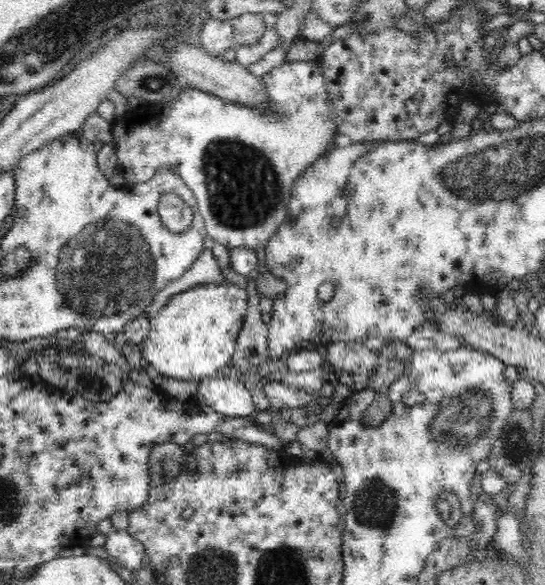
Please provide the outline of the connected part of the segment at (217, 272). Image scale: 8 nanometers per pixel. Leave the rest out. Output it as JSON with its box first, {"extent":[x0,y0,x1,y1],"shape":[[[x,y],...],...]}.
{"extent":[145,248,225,317],"shape":[[[204,248],[192,267],[187,269],[180,279],[168,283],[162,291],[153,297],[150,305],[145,309],[146,314],[148,317],[155,316],[160,308],[167,304],[168,299],[177,293],[188,291],[188,289],[202,284],[219,284],[225,282],[225,279],[222,267],[214,257],[212,250]]]}

